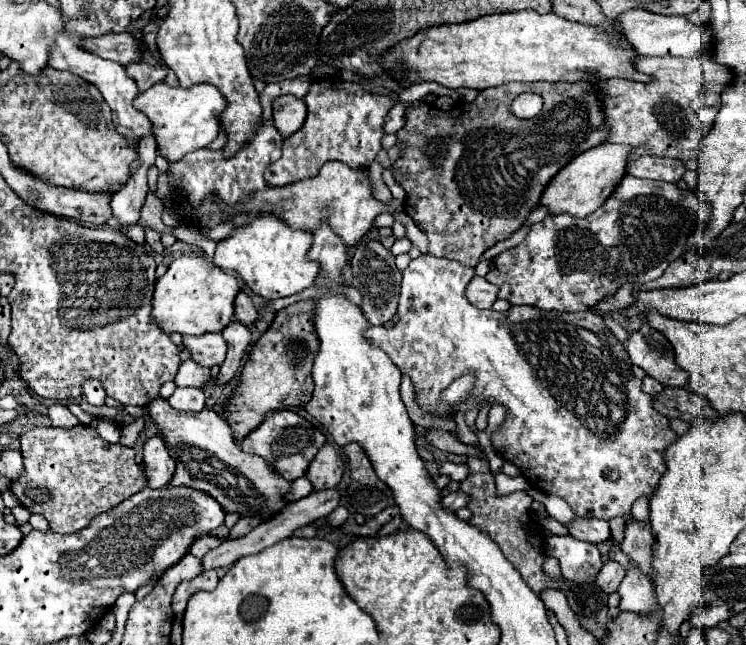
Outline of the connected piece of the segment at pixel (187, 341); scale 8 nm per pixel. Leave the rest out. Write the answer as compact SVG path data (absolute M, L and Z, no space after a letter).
M209 332L203 336L183 336L183 346L191 354L191 360L207 368L221 364L227 352L227 342L223 340L221 332Z

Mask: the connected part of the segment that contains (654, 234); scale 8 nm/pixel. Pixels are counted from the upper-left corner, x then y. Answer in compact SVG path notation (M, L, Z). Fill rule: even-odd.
M625 176L621 180L621 184L617 186L617 190L609 196L609 200L597 208L591 216L585 216L585 218L577 218L577 216L571 216L571 214L547 214L541 222L533 224L529 234L525 236L525 240L511 248L511 250L505 250L501 254L497 254L491 262L489 262L489 272L487 272L487 280L491 284L497 284L499 286L499 298L505 298L509 300L511 304L529 304L529 306L537 306L541 310L557 310L557 312L579 312L579 310L589 310L593 304L597 304L597 300L603 300L605 296L611 296L621 284L625 282L631 282L631 284L643 284L643 282L649 282L649 280L655 280L659 278L665 268L677 258L681 256L681 252L685 252L687 244L689 244L689 236L701 232L701 224L703 220L709 220L711 218L711 206L703 202L703 198L695 192L695 190L681 190L677 184L671 184L671 182L663 182L663 180L641 180L641 178L633 178L633 176Z

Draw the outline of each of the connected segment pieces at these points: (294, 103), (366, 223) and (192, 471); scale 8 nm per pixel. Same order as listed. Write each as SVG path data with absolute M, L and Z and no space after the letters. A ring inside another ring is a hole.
M279 96L273 100L273 124L287 138L295 134L307 118L307 106L297 96Z
M333 160L327 162L315 178L307 178L303 182L295 182L291 186L281 186L281 188L269 186L265 188L265 192L257 192L257 196L251 196L249 204L245 204L241 212L273 212L285 218L285 222L291 228L309 230L313 228L313 224L317 224L317 220L321 220L319 216L321 204L329 208L329 224L333 232L337 232L337 236L345 240L347 246L357 244L357 240L363 238L363 234L371 228L377 214L403 209L403 203L398 200L393 199L387 205L373 196L373 184L367 168L351 168L345 162Z
M155 398L147 406L151 418L157 422L161 436L177 464L175 476L169 484L189 484L213 496L225 512L237 512L241 518L257 516L261 522L271 520L291 502L287 494L291 482L281 476L267 460L257 454L243 452L233 438L233 430L211 408L199 412L181 412L171 408L163 398Z

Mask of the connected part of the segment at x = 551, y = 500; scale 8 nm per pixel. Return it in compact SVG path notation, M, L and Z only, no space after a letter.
M531 488L531 490L529 490L529 494L531 494L535 500L543 502L543 504L545 504L545 508L547 508L547 514L549 514L551 518L555 518L557 522L561 522L561 524L565 524L565 526L573 522L575 514L573 514L573 510L569 508L569 504L567 504L563 498L555 496L555 494L539 492L539 490L535 490L535 488Z

